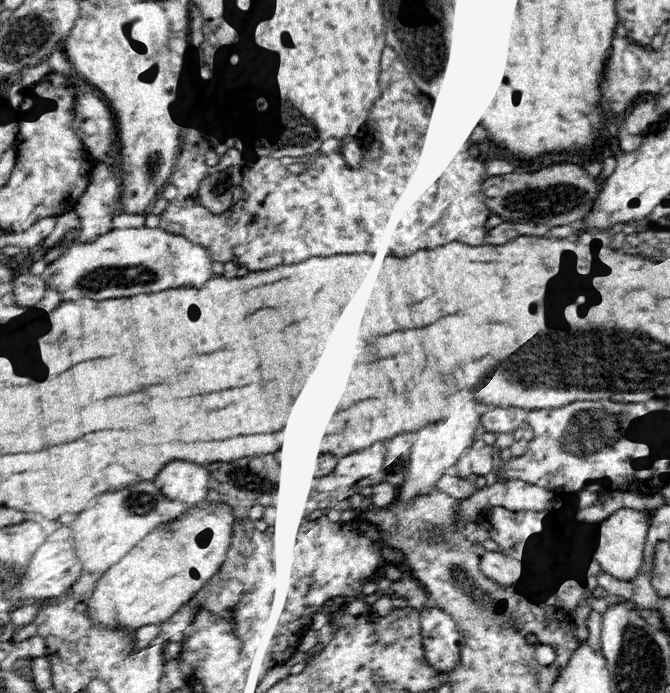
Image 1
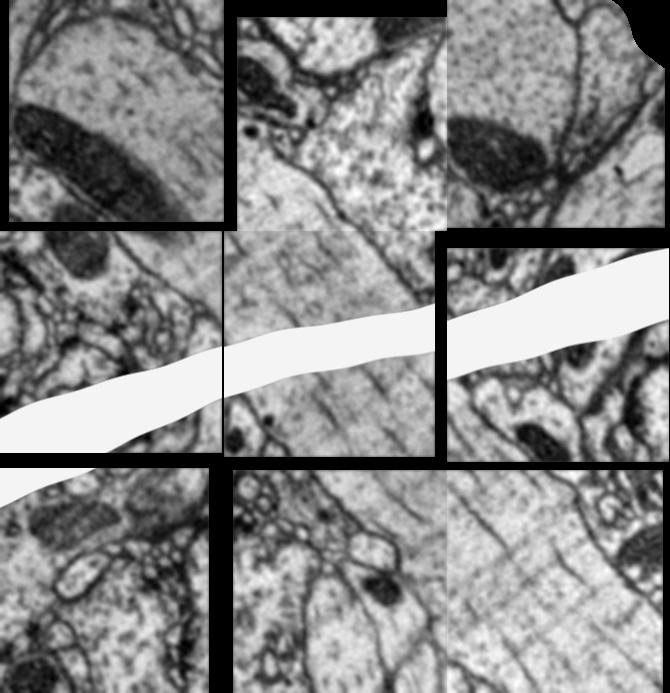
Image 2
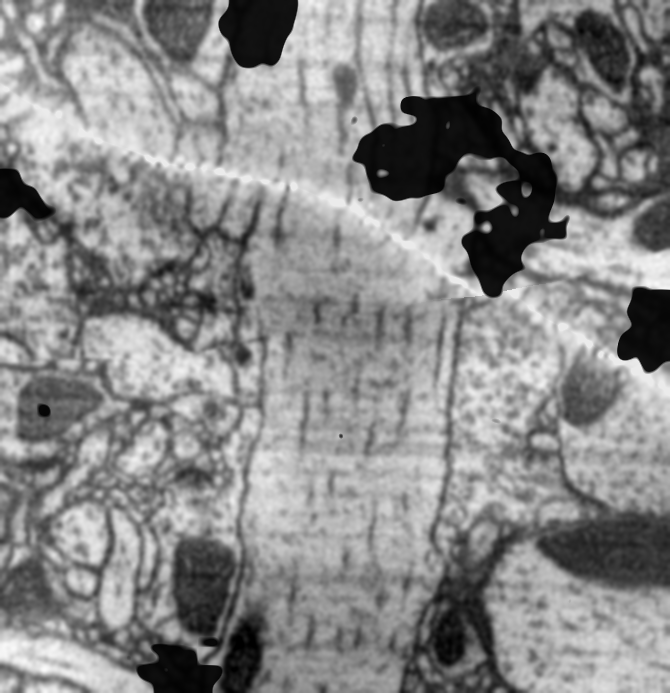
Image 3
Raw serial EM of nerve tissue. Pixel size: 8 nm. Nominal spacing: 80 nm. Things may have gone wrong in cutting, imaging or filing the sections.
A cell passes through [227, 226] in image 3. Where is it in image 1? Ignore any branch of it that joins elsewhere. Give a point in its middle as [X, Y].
[189, 481]

